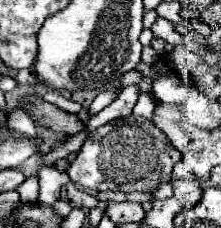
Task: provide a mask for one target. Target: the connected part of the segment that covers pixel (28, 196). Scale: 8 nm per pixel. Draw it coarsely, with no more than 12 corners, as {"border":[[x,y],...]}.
{"border":[[33,175],[18,188],[22,203],[36,202],[39,177]]}

